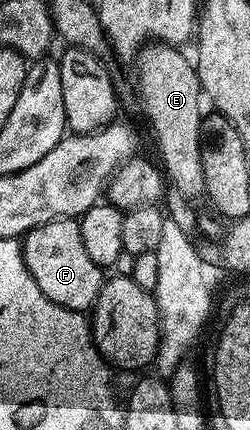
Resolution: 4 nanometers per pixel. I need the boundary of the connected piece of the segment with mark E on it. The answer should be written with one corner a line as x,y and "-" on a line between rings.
153,43
142,48
135,66
145,113
161,157
162,170
176,194
188,201
205,195
206,178
199,150
199,129
203,118
203,92
196,66
172,44

